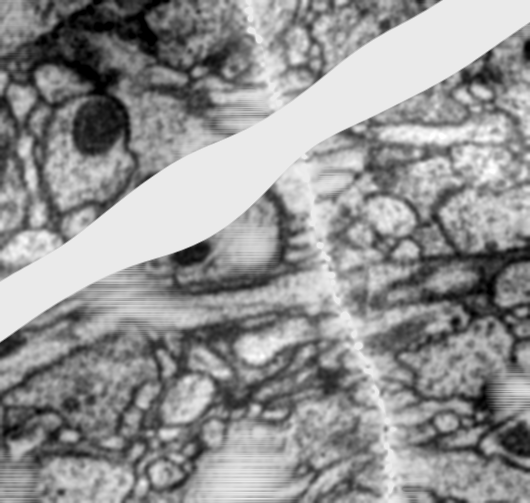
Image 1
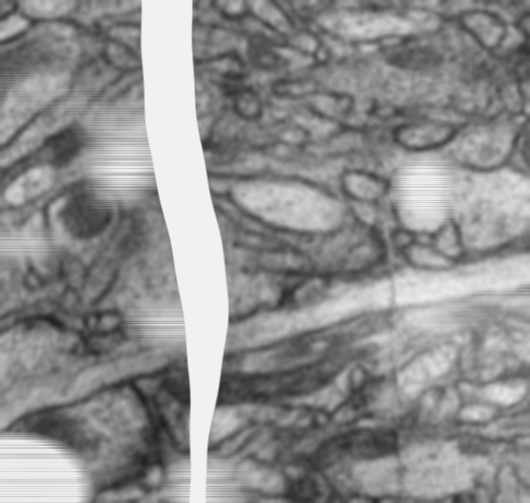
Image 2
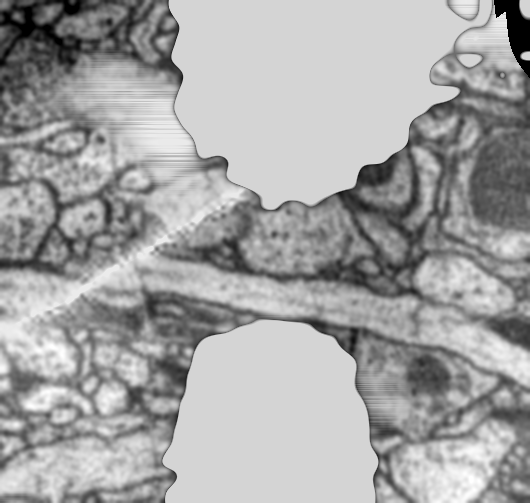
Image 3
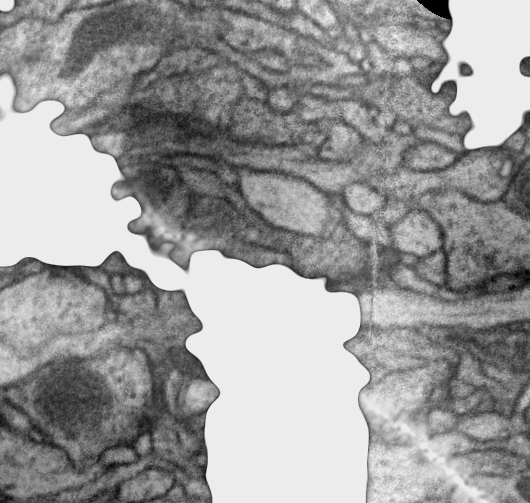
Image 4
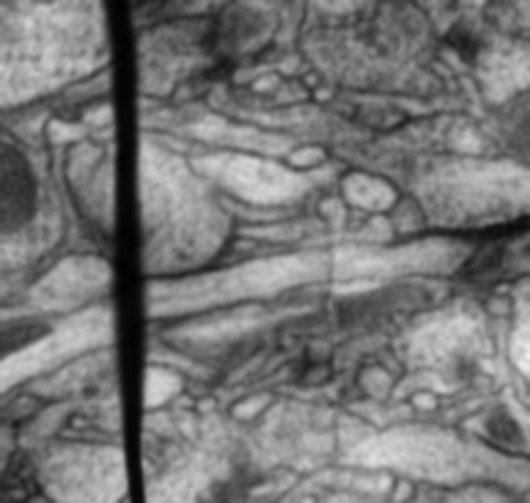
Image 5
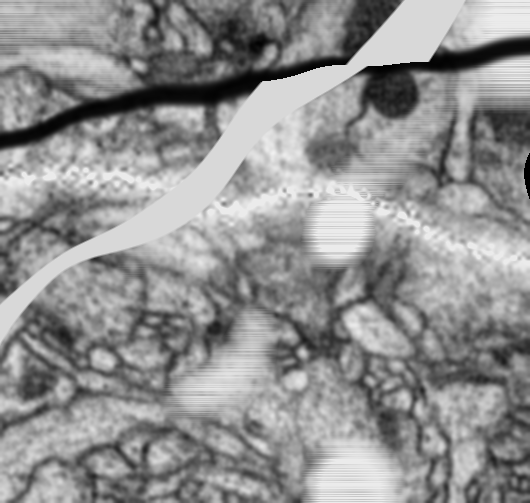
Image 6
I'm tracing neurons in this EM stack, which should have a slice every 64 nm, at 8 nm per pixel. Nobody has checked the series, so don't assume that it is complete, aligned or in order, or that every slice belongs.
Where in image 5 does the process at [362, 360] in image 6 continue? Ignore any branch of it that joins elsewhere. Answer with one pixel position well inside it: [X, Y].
[184, 420]

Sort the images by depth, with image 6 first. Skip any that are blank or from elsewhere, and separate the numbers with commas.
6, 1, 5, 3, 2, 4

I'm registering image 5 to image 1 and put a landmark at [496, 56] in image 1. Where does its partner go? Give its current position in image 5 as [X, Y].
[462, 17]

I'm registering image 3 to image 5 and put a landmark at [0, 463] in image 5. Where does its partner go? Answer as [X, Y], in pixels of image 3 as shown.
[524, 455]

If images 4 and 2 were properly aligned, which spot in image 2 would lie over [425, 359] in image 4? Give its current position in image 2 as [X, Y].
[451, 334]

